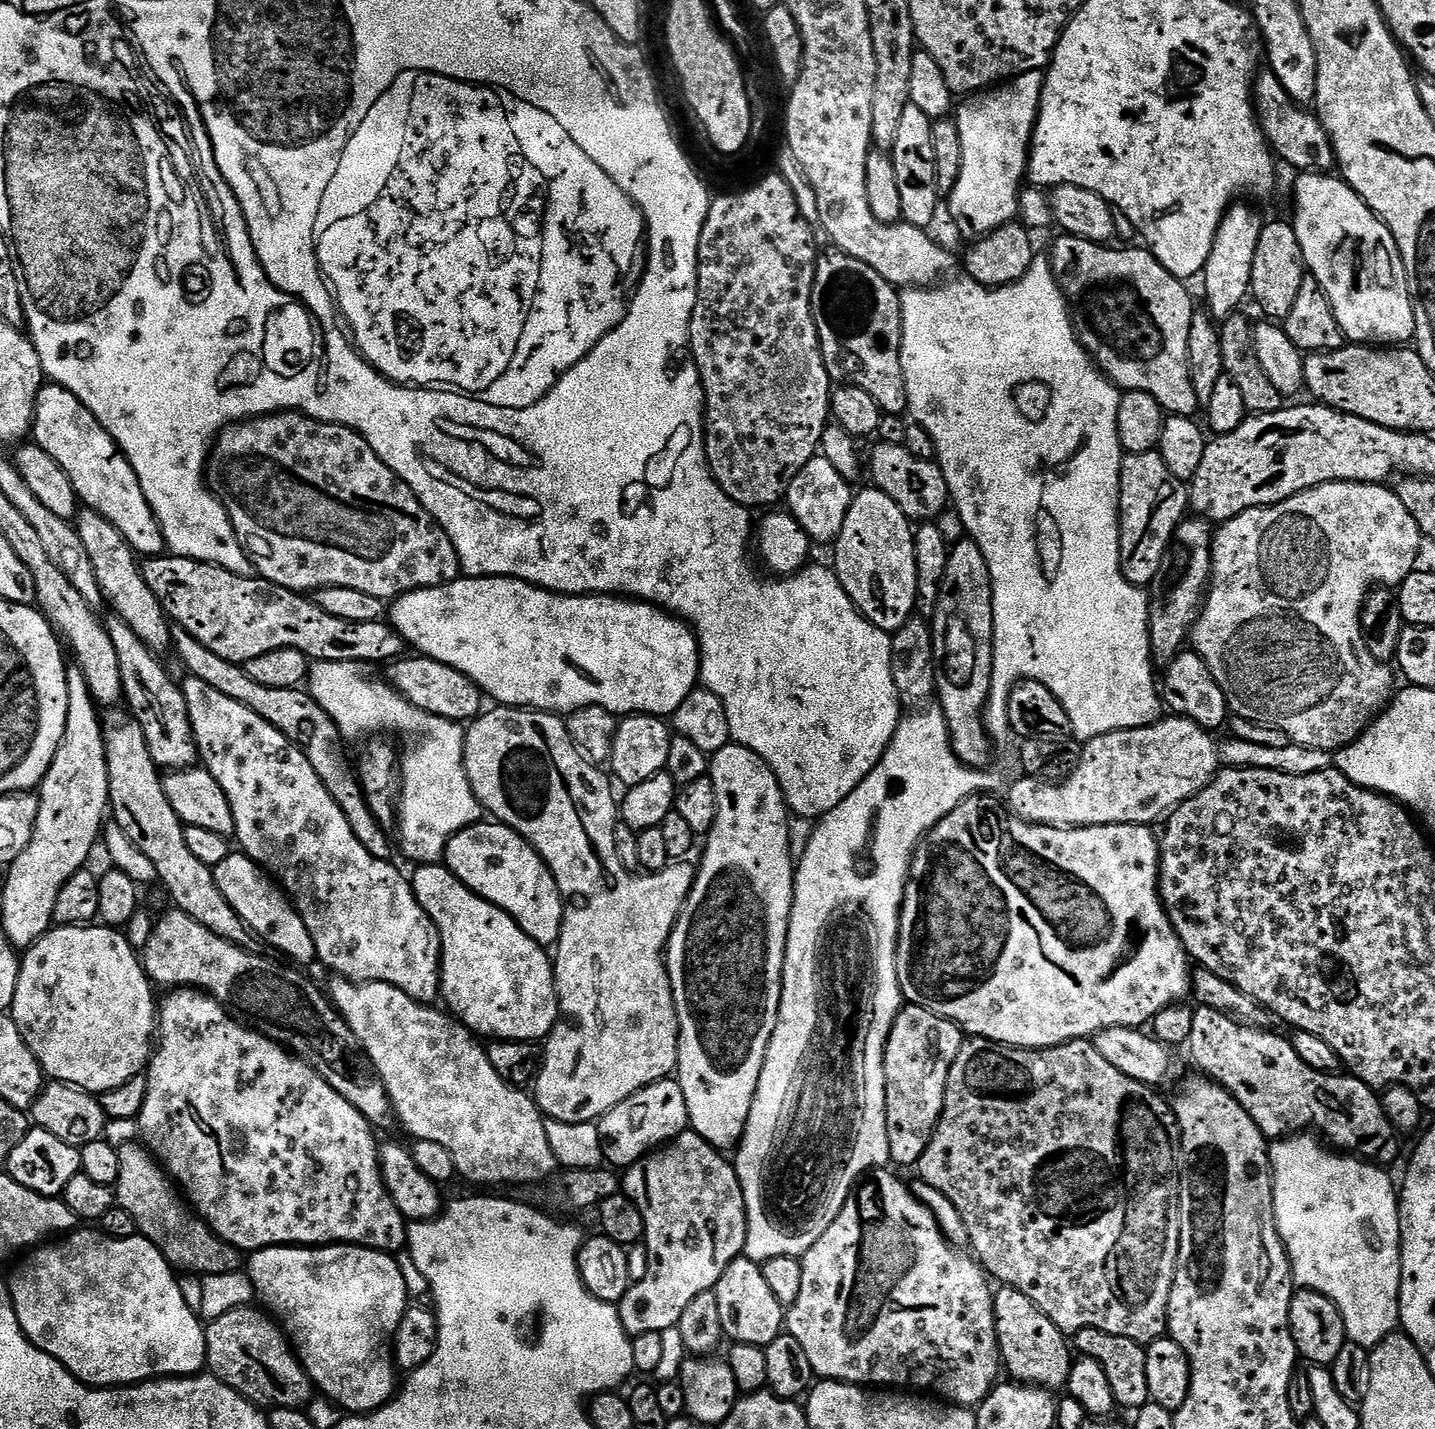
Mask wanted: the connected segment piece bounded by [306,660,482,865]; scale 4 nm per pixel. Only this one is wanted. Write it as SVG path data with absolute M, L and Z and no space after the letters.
M318 660L308 669L306 688L318 706L330 714L345 741L363 741L373 734L409 736L416 740L416 745L405 756L403 753L399 761L400 844L417 865L443 861L451 836L477 823L482 816L480 800L474 794L464 769L465 725L418 710L418 706L397 692L387 679L368 680L368 672L365 665L354 662Z

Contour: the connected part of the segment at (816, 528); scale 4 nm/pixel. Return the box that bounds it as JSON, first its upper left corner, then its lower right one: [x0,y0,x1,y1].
[786,454,853,545]

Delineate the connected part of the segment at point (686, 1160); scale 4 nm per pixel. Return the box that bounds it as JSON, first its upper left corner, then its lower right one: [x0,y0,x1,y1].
[618,1130,748,1338]

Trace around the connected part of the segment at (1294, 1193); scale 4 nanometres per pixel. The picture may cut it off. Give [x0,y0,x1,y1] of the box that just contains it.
[1268,1134,1400,1350]

